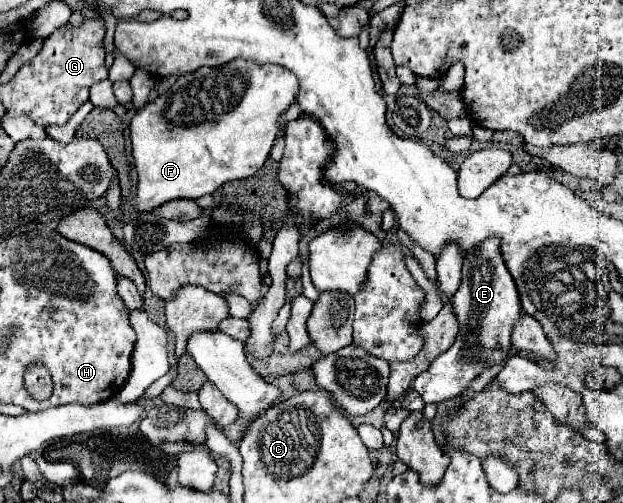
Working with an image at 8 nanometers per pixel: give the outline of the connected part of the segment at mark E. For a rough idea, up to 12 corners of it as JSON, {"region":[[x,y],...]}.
{"region":[[500,237],[464,255],[454,345],[414,379],[460,395],[512,349],[522,307]]}

